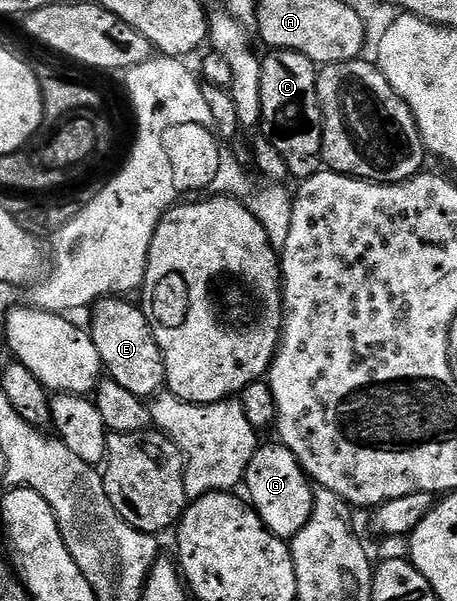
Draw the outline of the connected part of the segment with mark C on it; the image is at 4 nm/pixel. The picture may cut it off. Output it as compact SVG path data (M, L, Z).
M284 48L262 57L261 125L262 135L285 158L296 181L308 180L323 164L323 115L317 94L317 65L305 54Z

